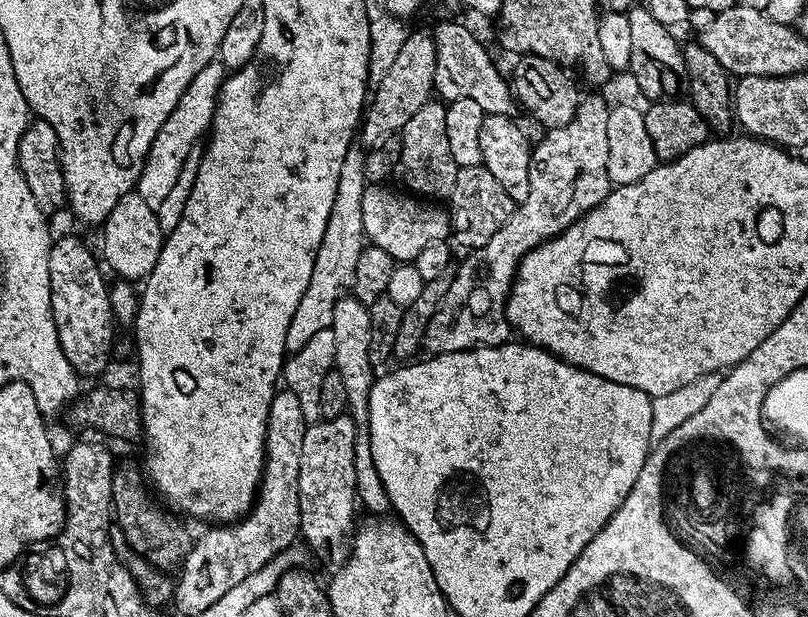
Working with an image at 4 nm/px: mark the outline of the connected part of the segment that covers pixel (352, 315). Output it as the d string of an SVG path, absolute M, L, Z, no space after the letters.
M345 294L334 306L334 318L332 319L332 329L334 330L334 368L342 376L342 381L346 384L346 394L348 395L348 409L352 421L356 424L356 441L354 442L354 466L356 467L356 495L359 503L364 504L372 514L384 514L389 511L388 496L384 493L382 478L378 478L378 470L372 461L372 451L370 450L370 438L368 437L368 395L372 389L374 379L374 366L370 362L370 342L372 341L372 323L368 313L368 305L358 302L355 296Z

